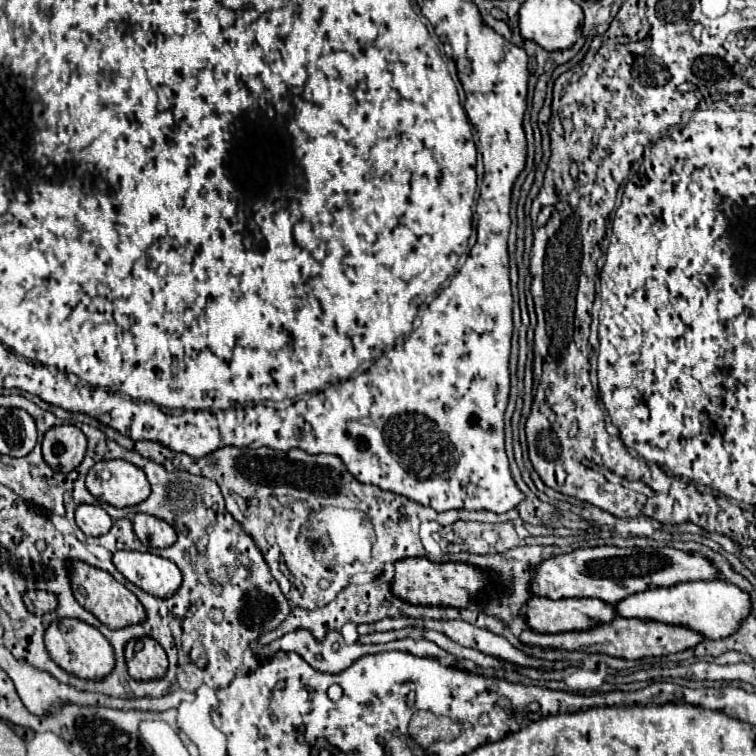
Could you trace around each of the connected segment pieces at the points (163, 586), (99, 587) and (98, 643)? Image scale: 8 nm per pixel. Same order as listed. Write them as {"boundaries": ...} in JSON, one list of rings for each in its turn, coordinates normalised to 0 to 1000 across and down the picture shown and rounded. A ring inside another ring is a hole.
{"boundaries":[[[[157,728],[149,733],[149,746],[171,770],[208,791],[229,788],[239,772],[234,746],[200,730]]],[[[94,741],[91,743],[91,767],[94,767],[94,780],[97,780],[99,794],[144,831],[173,828],[173,825],[187,823],[187,817],[192,817],[192,807],[189,807],[187,796],[181,794],[181,788],[139,754],[123,751],[120,746],[107,743],[107,741]]],[[[81,817],[78,823],[67,823],[60,833],[60,854],[65,868],[89,889],[102,892],[104,897],[136,897],[152,881],[149,857],[142,844],[120,825],[102,817]]]]}

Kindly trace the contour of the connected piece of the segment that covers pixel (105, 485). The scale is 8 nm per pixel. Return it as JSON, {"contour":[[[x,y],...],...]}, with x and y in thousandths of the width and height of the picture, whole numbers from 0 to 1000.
{"contour":[[[134,608],[115,627],[118,651],[147,669],[165,672],[200,653],[192,624],[168,608]]]}

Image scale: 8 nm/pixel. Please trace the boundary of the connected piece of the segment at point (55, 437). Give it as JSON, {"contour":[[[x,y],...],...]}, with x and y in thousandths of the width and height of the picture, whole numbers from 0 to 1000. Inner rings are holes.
{"contour":[[[94,561],[70,563],[57,577],[57,606],[73,624],[102,619],[112,603],[112,574]]]}

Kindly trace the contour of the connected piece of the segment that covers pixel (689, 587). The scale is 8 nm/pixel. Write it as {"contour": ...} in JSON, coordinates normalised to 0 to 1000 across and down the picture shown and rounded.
{"contour":[[[903,770],[901,775],[853,780],[816,796],[816,810],[824,817],[851,817],[869,820],[880,825],[901,825],[930,839],[933,844],[951,847],[970,841],[983,820],[993,812],[993,791],[985,780],[964,770]]]}

